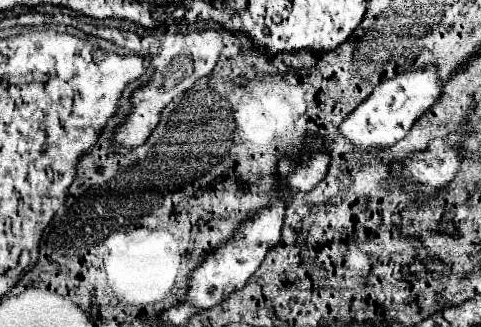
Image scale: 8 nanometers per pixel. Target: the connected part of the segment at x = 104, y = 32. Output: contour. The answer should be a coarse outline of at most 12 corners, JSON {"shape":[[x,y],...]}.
{"shape":[[99,27],[139,55],[153,81],[135,91],[115,141],[133,149],[157,127],[163,107],[209,75],[223,49],[215,29],[143,41]]}

